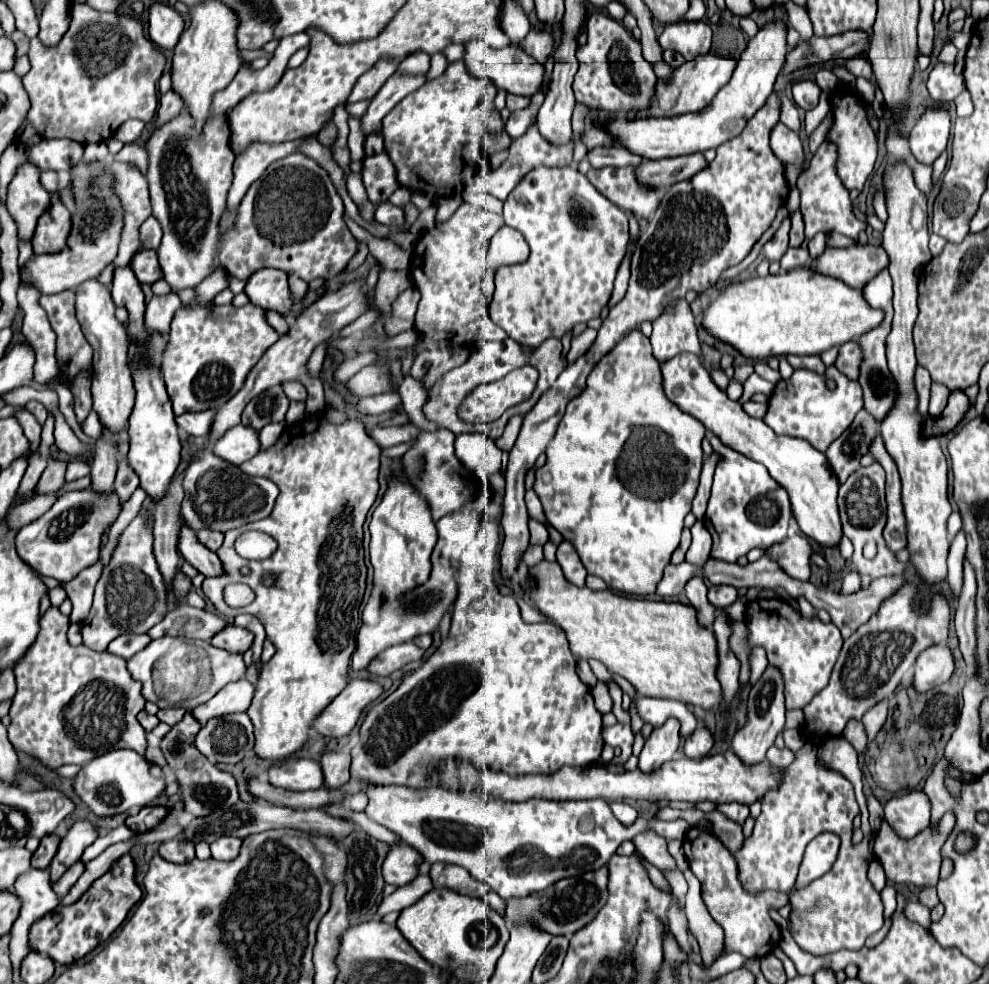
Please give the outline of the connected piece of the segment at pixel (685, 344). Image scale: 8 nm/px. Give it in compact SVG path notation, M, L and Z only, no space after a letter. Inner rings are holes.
M685 299L673 301L673 305L653 321L651 345L657 361L667 361L683 351L695 353L697 357L701 355L697 325Z

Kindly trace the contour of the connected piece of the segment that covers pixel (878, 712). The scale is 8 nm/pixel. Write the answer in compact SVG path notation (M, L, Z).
M881 701L877 703L873 709L869 709L861 723L865 727L865 735L867 735L867 741L873 741L873 737L877 737L881 725L885 725L885 717L887 717L887 701Z

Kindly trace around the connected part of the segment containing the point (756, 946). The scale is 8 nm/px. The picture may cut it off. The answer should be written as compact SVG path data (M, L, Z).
M691 829L683 841L683 849L689 859L689 869L701 881L701 897L711 917L725 929L727 951L739 951L747 959L765 957L767 953L771 953L781 939L781 931L769 917L769 907L779 909L787 905L787 895L779 891L745 893L745 887L741 885L741 881L737 881L737 861L733 853L727 851L713 833Z

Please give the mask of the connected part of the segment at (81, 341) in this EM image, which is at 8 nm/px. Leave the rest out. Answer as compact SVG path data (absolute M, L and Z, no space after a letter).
M69 289L65 293L43 295L41 307L57 333L57 365L61 373L53 381L69 385L69 379L81 369L91 369L91 345L81 333L81 325L75 317L75 291Z

